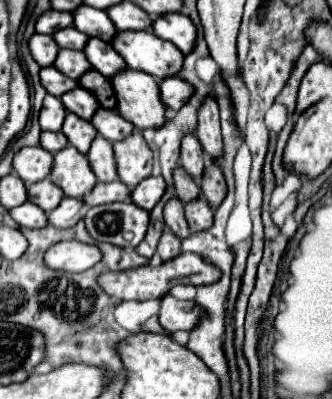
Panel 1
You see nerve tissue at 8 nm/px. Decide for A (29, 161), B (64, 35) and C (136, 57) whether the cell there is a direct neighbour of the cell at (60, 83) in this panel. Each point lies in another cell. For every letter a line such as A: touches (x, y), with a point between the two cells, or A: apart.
A: apart
B: apart
C: apart

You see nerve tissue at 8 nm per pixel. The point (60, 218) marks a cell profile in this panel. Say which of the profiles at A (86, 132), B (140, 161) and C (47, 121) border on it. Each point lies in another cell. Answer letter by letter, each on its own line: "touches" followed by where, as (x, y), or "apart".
A: apart
B: apart
C: apart

